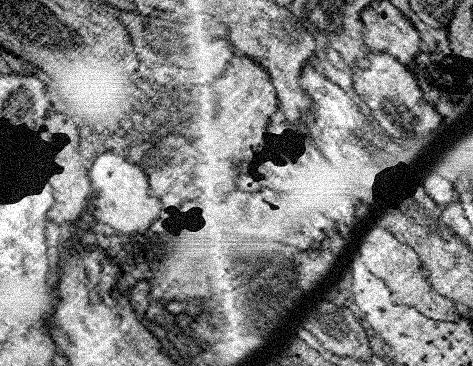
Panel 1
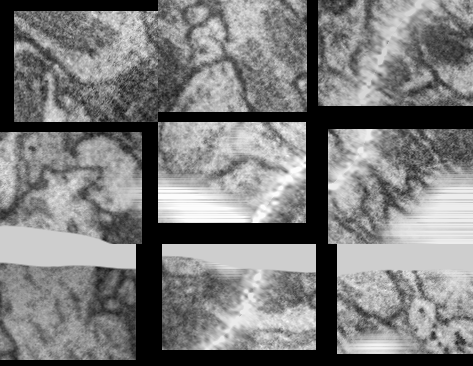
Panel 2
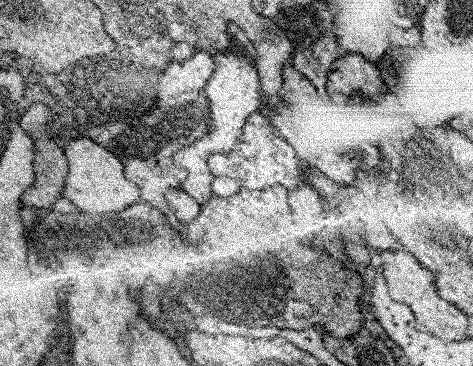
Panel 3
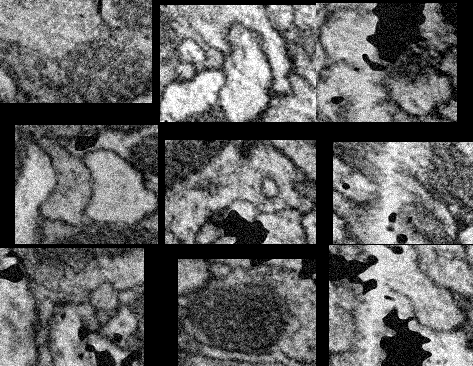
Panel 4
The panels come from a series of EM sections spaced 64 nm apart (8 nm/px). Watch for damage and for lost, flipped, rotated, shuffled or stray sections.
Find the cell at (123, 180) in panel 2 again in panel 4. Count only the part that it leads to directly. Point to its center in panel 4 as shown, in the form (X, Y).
(119, 196)

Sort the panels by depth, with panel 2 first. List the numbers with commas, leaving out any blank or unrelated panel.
2, 1, 3, 4

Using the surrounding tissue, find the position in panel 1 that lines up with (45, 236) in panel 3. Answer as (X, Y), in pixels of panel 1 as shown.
(67, 255)

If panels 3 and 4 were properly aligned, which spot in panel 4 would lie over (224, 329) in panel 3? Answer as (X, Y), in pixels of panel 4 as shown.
(231, 355)

